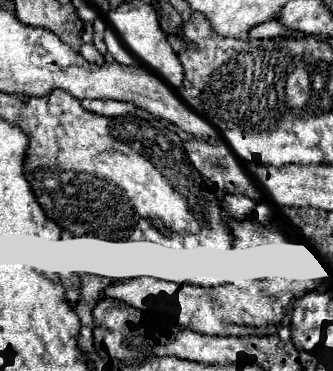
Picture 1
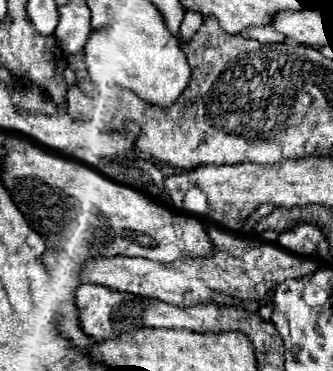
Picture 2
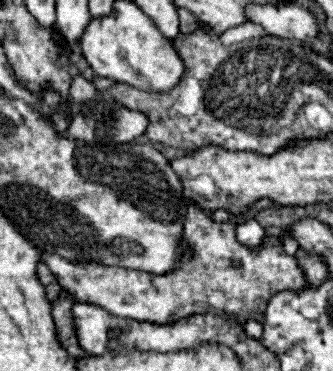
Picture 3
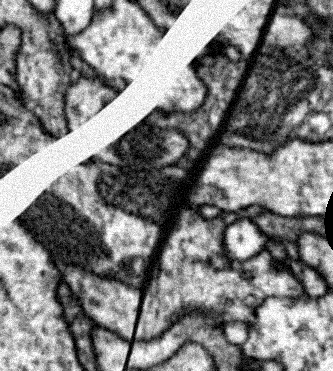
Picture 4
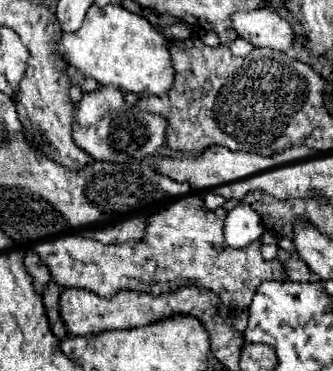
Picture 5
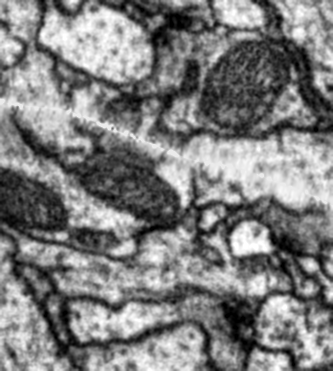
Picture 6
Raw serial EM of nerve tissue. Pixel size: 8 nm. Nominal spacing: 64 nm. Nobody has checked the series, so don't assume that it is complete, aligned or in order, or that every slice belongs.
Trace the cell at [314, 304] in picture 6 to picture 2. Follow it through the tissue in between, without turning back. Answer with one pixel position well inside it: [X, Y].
[320, 319]

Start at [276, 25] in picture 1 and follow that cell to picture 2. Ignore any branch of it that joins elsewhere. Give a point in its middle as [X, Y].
[266, 34]

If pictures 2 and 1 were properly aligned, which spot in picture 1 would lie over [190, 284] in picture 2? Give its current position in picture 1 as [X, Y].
[194, 306]

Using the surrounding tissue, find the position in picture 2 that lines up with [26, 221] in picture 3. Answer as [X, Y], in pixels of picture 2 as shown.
[29, 209]

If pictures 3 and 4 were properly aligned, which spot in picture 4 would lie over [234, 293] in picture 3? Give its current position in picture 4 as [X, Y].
[219, 294]

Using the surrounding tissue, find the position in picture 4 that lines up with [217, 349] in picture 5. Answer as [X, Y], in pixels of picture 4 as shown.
[204, 364]

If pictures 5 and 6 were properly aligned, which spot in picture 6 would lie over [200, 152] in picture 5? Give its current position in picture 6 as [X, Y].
[187, 142]

